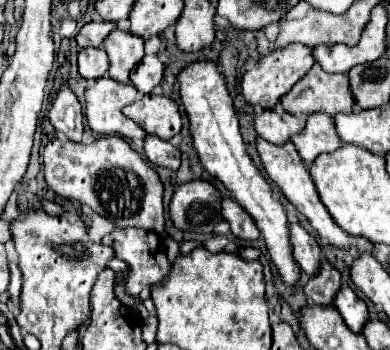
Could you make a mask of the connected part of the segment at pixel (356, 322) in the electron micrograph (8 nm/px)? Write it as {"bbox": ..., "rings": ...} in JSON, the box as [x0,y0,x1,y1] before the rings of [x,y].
{"bbox":[335,286,369,334],"rings":[[[343,286],[337,294],[337,302],[335,302],[339,314],[343,316],[345,324],[357,332],[357,334],[363,334],[363,328],[365,324],[369,322],[369,310],[367,310],[367,304],[349,288],[349,286]]]}

